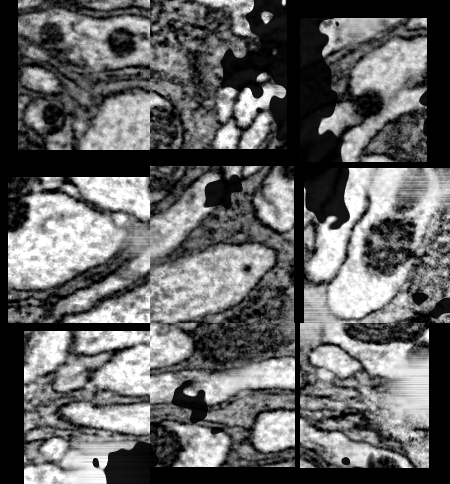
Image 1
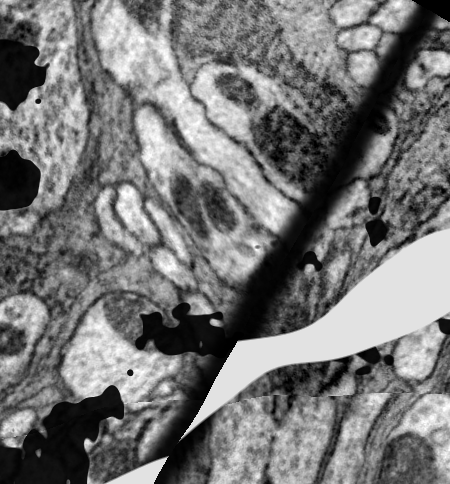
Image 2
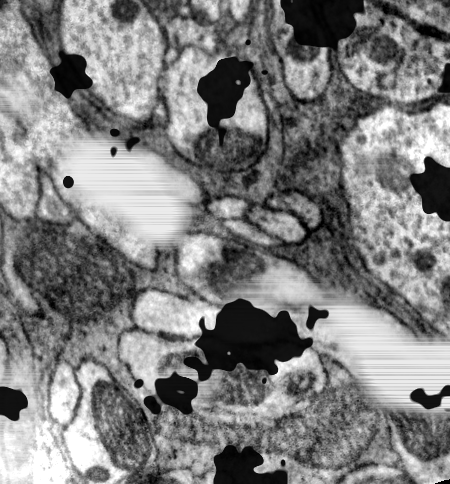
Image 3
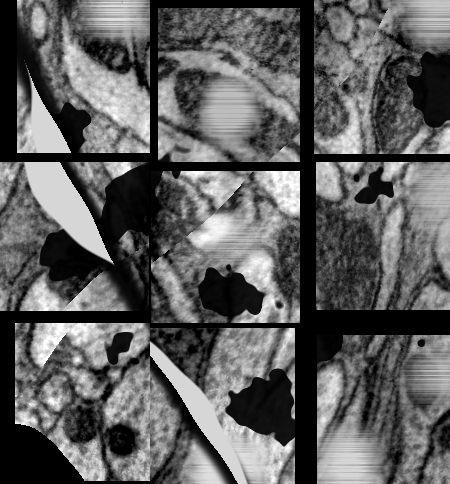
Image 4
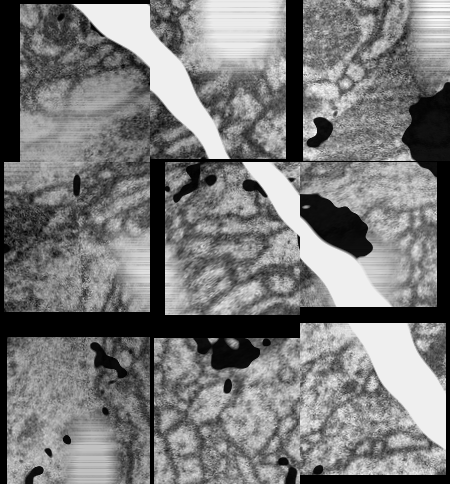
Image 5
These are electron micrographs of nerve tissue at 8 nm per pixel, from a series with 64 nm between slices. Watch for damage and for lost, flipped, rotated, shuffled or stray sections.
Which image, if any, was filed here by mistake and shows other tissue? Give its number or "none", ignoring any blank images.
5

